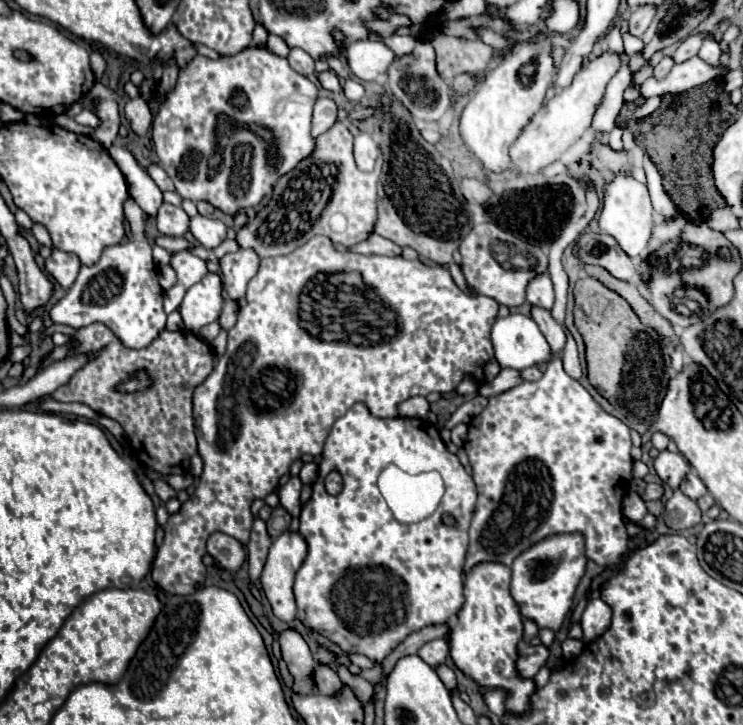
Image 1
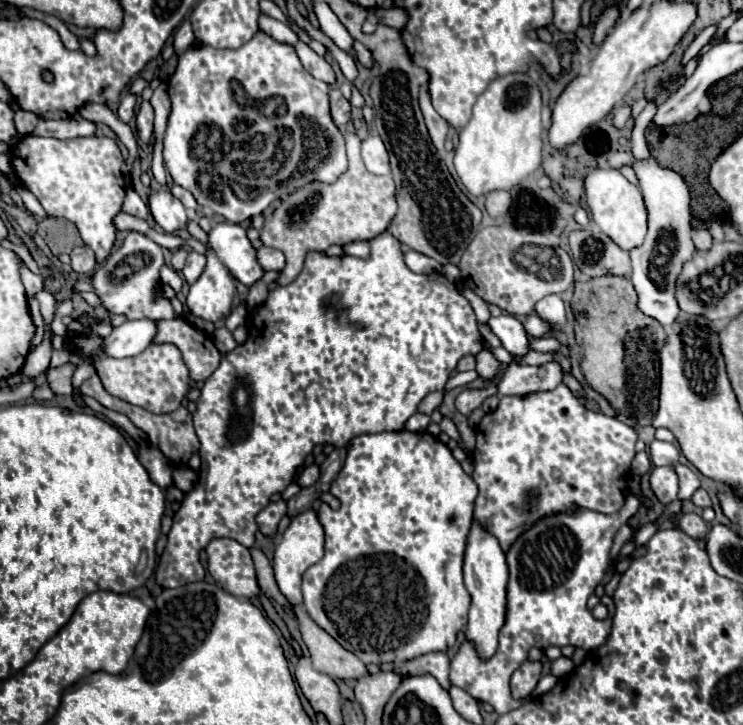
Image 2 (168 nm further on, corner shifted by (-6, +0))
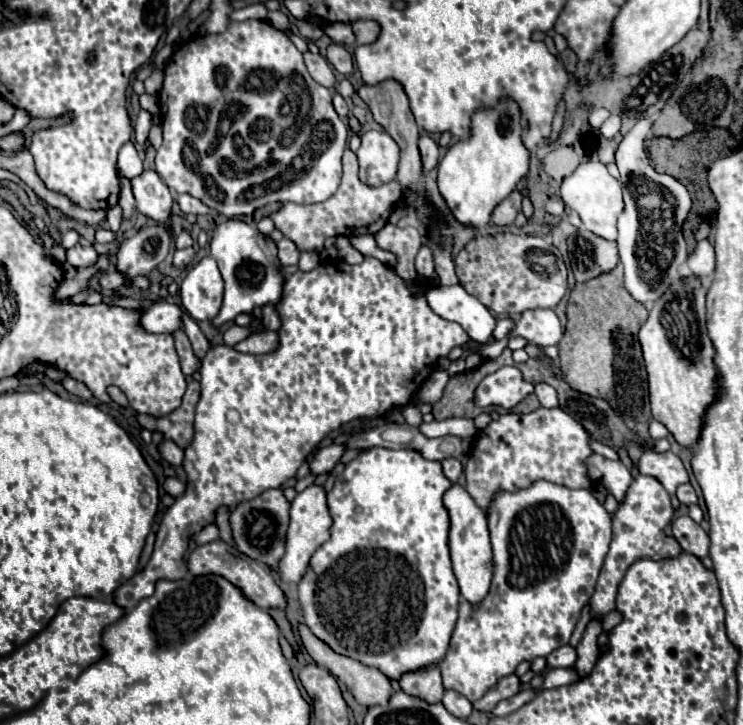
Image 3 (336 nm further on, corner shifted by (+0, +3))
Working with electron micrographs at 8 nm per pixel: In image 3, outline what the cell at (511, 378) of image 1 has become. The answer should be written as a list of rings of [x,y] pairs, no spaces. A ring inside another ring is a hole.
[[[538,383],[534,391],[536,391],[536,397],[538,397],[538,401],[540,401],[540,405],[542,405],[542,407],[546,407],[546,409],[558,407],[558,397],[556,397],[554,387],[544,385],[544,383]]]

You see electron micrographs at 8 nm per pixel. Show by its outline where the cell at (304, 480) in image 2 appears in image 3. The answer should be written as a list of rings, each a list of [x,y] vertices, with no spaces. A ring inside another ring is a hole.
[[[328,445],[328,447],[322,447],[310,461],[310,471],[312,473],[330,473],[342,459],[346,447],[344,445]]]

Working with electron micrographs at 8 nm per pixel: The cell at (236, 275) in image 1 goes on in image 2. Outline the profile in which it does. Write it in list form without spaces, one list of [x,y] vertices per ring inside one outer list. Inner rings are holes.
[[[262,246],[256,252],[256,256],[258,256],[258,262],[260,262],[260,266],[264,270],[276,270],[276,272],[280,272],[284,268],[284,264],[286,264],[284,262],[284,254],[280,254],[280,250],[276,250],[276,248]]]

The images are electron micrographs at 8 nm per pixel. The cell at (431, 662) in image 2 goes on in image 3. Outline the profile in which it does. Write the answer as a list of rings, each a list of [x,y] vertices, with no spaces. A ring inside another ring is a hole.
[[[428,667],[428,669],[422,669],[422,671],[402,675],[400,687],[408,695],[418,697],[426,703],[440,703],[442,695],[444,695],[442,677],[440,677],[438,667]]]

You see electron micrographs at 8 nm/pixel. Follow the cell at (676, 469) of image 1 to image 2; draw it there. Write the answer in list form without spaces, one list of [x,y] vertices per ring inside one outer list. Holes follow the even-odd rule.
[[[660,466],[660,468],[654,468],[652,474],[650,474],[650,486],[654,490],[654,494],[670,504],[678,498],[678,474],[672,466]]]

